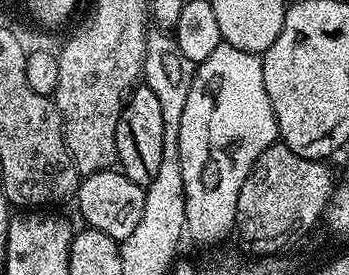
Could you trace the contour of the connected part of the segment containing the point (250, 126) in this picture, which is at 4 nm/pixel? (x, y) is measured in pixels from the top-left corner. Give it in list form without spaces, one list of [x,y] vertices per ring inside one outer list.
[[[220,43],[218,50],[210,54],[200,64],[196,65],[196,76],[190,86],[190,94],[186,98],[186,110],[182,110],[182,122],[178,126],[178,154],[184,157],[182,162],[182,182],[184,183],[184,201],[186,202],[186,232],[189,237],[193,236],[200,244],[216,244],[219,240],[224,240],[236,226],[236,207],[238,206],[238,190],[242,190],[242,182],[250,174],[254,162],[261,156],[271,144],[277,143],[278,133],[276,131],[276,119],[274,110],[270,106],[270,98],[266,94],[266,86],[262,78],[263,59],[255,52],[238,50],[234,46]]]

